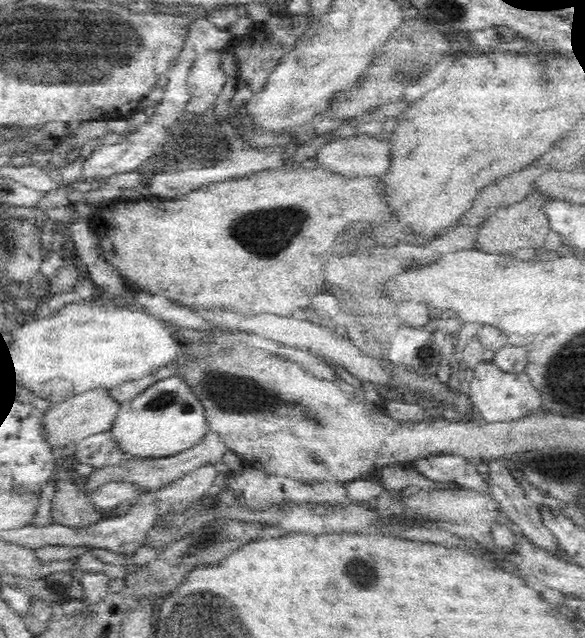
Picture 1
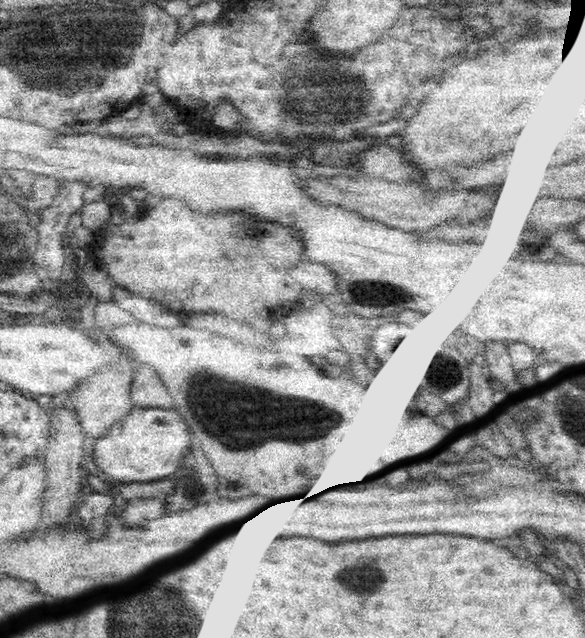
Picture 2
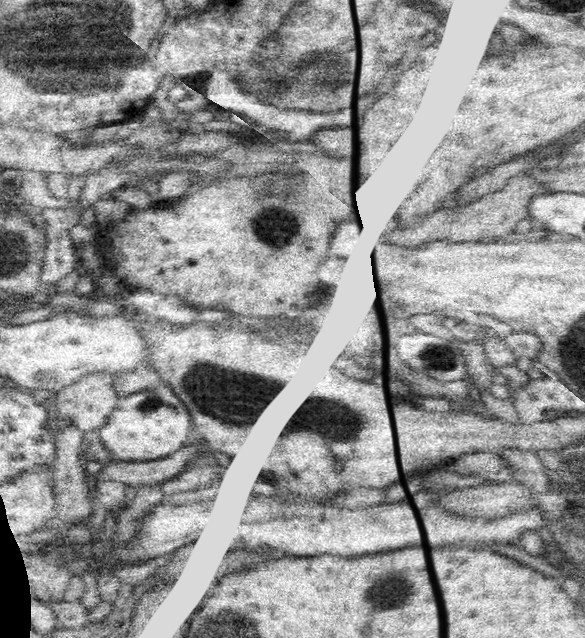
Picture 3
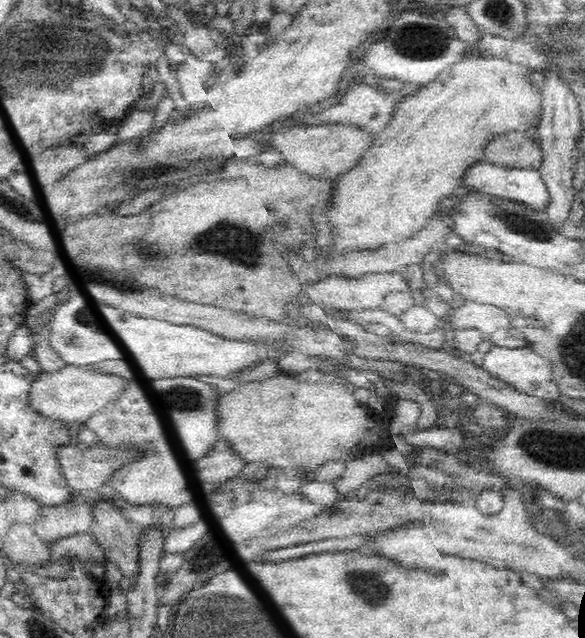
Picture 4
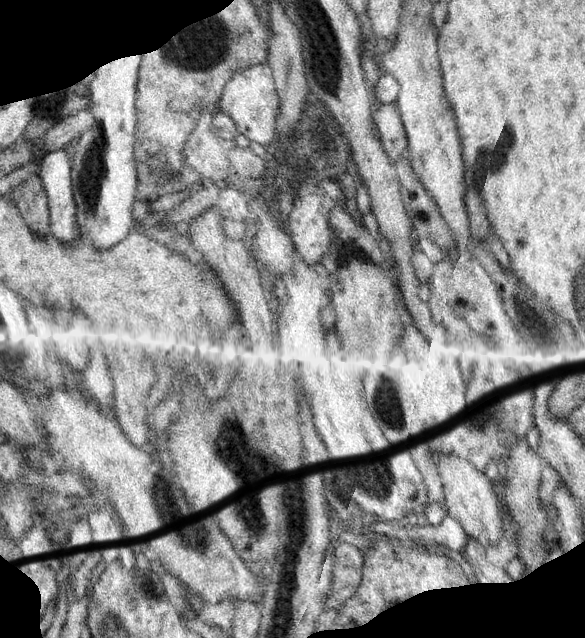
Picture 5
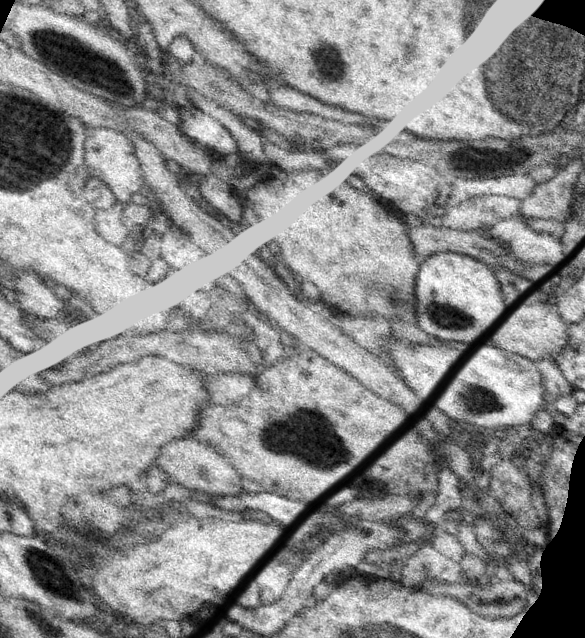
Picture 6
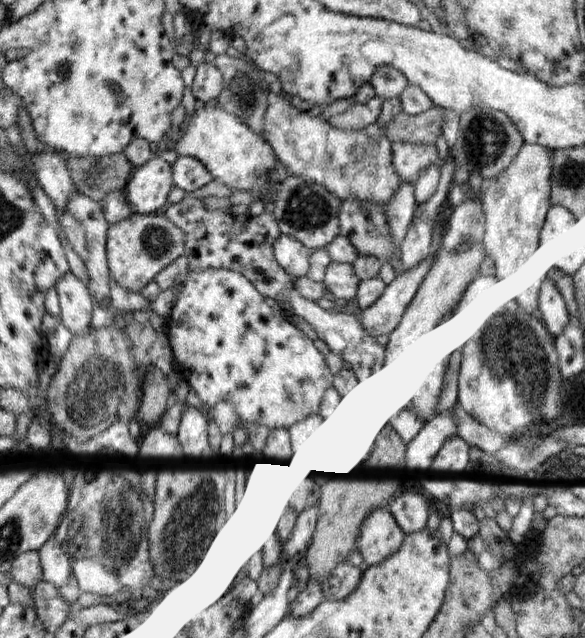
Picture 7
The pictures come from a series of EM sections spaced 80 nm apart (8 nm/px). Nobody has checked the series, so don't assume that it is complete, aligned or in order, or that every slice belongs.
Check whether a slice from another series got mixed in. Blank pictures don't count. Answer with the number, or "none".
7

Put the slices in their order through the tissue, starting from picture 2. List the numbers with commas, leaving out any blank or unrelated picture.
2, 3, 1, 6, 4, 5

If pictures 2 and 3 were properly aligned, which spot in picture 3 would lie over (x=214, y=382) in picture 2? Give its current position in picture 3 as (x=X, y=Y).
(x=207, y=369)

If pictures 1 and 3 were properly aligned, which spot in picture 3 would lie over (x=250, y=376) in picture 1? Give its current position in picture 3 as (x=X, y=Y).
(x=249, y=373)

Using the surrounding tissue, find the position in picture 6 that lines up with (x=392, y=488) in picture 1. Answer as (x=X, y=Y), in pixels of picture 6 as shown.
(x=264, y=133)

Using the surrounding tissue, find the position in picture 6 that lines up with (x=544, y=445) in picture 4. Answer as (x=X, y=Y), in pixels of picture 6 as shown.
(x=117, y=81)

